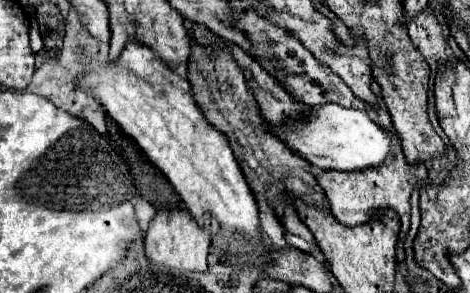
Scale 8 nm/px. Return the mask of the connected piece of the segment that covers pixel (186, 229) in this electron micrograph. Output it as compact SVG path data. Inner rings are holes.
M161 210L151 220L145 236L145 254L151 264L163 264L169 272L205 272L209 254L209 230L199 228L189 212Z

